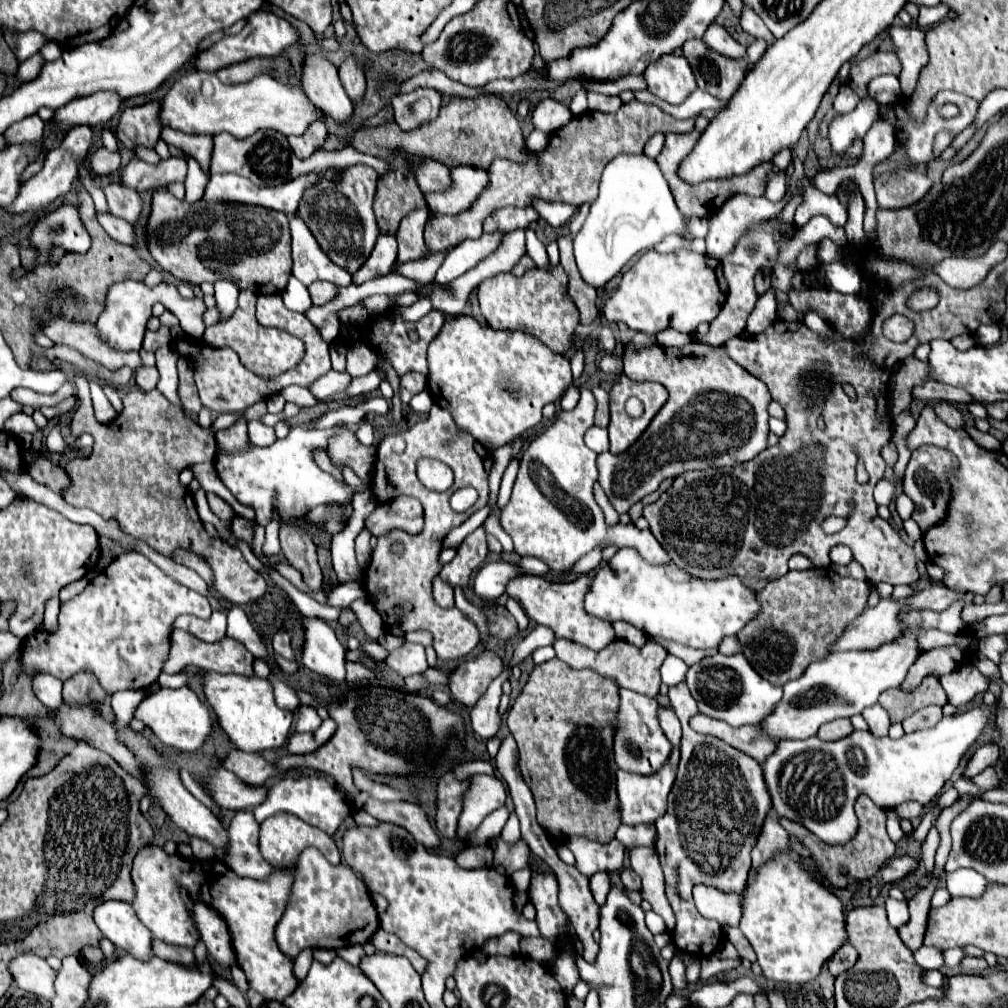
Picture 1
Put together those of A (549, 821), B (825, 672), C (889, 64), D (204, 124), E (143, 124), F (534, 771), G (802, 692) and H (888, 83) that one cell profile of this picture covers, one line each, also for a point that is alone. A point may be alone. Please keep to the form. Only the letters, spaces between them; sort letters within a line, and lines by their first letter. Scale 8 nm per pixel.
A F
B G
C
D
E
H

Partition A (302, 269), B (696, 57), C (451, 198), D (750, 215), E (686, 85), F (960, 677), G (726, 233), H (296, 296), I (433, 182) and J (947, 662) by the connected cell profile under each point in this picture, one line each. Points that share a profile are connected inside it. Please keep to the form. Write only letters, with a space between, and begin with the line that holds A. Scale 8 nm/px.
A
B
C
D G
E
F
H
I
J

